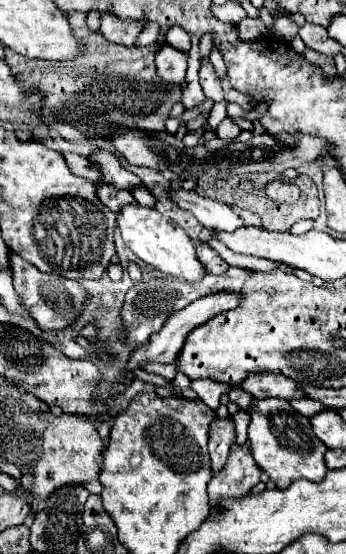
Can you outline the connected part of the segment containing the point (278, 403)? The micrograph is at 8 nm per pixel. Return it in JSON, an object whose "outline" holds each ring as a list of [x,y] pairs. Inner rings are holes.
{"outline":[[[270,397],[270,399],[254,399],[250,405],[250,427],[248,441],[258,467],[268,473],[268,477],[276,483],[278,489],[290,487],[296,479],[322,481],[328,473],[324,453],[328,447],[316,439],[310,419],[296,413],[286,399]]]}

